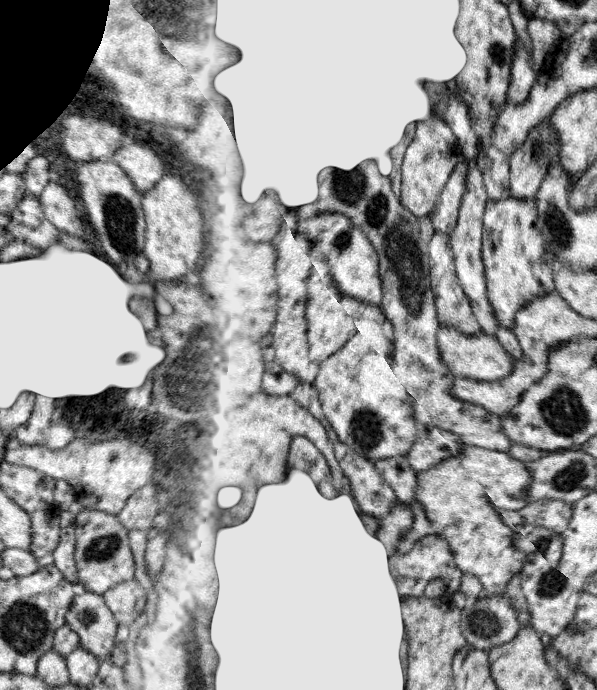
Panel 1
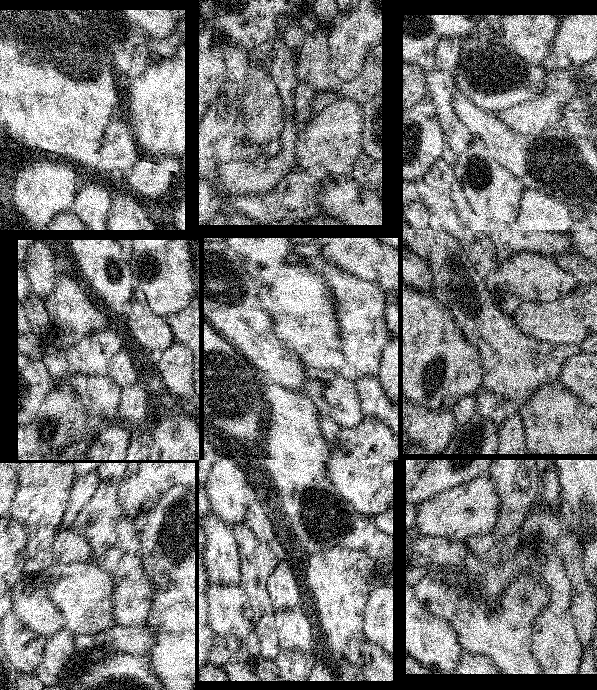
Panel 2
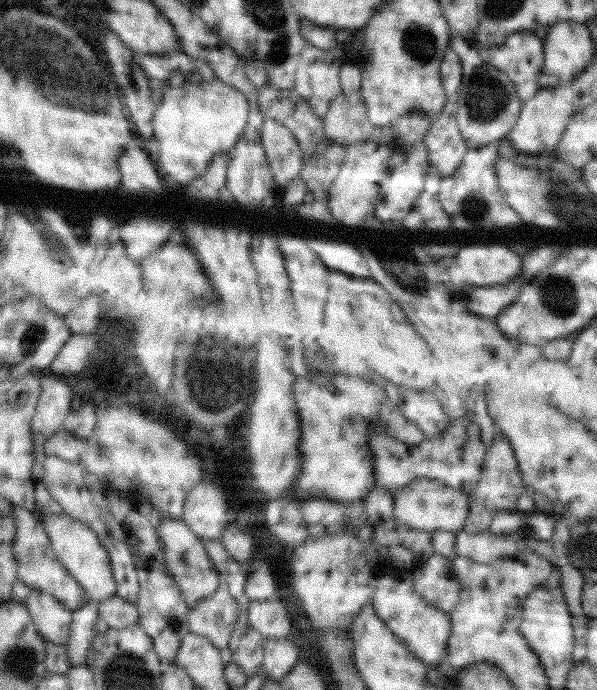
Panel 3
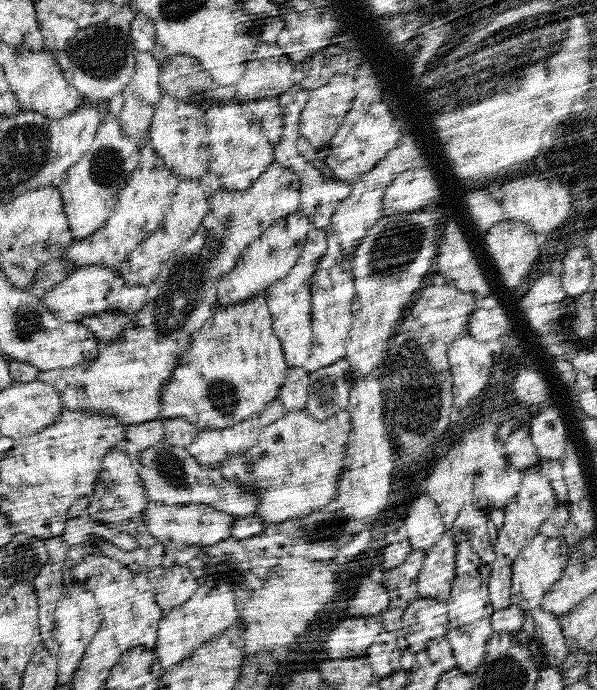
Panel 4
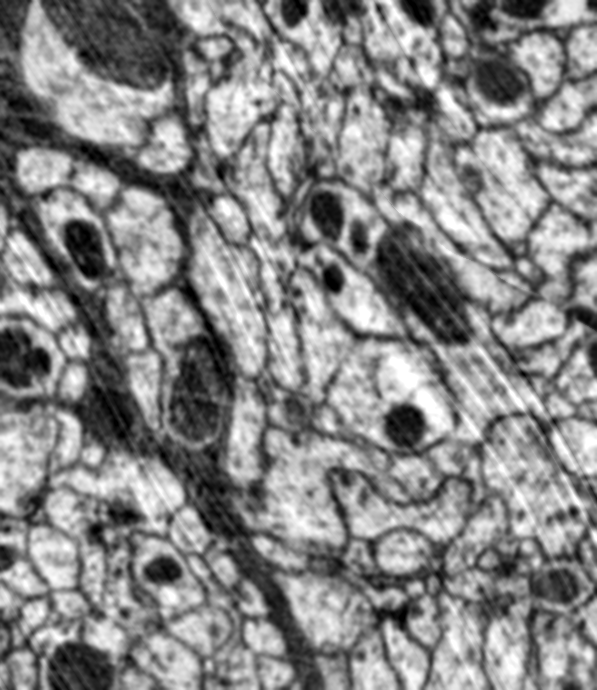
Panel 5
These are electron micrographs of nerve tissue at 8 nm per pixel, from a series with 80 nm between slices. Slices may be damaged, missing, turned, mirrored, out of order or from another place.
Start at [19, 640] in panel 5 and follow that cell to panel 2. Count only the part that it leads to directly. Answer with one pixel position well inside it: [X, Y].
[60, 652]

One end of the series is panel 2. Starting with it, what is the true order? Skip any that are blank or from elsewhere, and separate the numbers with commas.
2, 4, 3, 5, 1

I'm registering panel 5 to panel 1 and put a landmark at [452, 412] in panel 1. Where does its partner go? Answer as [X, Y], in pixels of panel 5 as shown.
[519, 391]

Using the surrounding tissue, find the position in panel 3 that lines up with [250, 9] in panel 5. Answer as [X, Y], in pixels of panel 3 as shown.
[223, 56]

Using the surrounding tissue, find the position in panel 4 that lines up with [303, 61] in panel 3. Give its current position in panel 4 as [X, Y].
[319, 21]

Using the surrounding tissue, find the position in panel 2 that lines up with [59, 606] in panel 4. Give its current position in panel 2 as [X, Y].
[571, 633]

